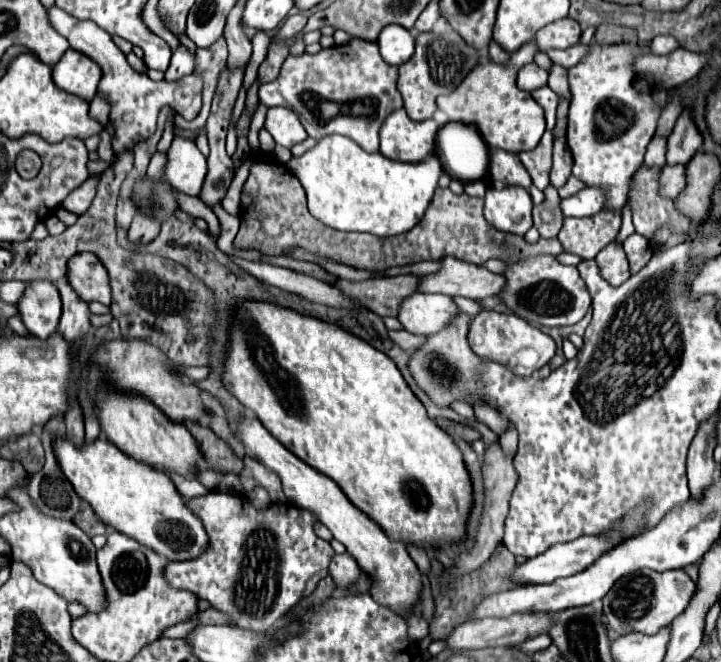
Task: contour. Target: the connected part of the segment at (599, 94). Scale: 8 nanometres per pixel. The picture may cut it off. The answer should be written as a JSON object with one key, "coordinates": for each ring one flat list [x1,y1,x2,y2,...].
{"coordinates":[[591,44,589,58,567,70,571,106,569,106,569,126,567,126,567,146,573,154,573,174,583,180,587,186,603,186,607,190,605,206,619,210,625,204,629,178,643,164,645,148,651,142,661,108,655,104,651,92,639,92,635,88,635,58,649,52,649,44]]}

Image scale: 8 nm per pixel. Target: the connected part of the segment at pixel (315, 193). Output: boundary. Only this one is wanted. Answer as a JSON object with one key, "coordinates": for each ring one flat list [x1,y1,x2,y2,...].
{"coordinates":[[325,136,313,150,291,158,287,168,299,178,307,192,309,212,325,226,343,232,367,232,379,238,409,232,425,214,437,180,443,174,437,156,425,162,405,164,385,158,379,152,365,152,347,136]]}

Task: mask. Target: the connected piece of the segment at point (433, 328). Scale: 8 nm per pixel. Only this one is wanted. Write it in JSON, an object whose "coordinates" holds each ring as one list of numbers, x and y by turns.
{"coordinates":[[417,292,403,302,397,318,407,332,429,336,437,334,437,330,443,330,443,326,453,322,457,314,459,308,453,298,443,294]]}

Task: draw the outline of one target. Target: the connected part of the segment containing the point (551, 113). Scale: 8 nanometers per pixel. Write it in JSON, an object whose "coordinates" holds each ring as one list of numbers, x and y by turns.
{"coordinates":[[543,86,543,88,533,90,531,96,533,96,533,100,545,110,547,128,553,130,553,128,555,128,555,110,557,110,557,104,559,104,559,96,557,96,549,86]]}

